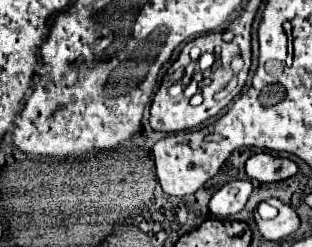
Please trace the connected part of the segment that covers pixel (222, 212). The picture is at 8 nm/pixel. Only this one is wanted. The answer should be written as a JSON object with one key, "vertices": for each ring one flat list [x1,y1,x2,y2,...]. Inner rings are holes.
{"vertices":[[231,180,221,190,217,190,209,202,211,214,219,218,227,218,245,208,249,196,253,192,253,184,249,180]]}

